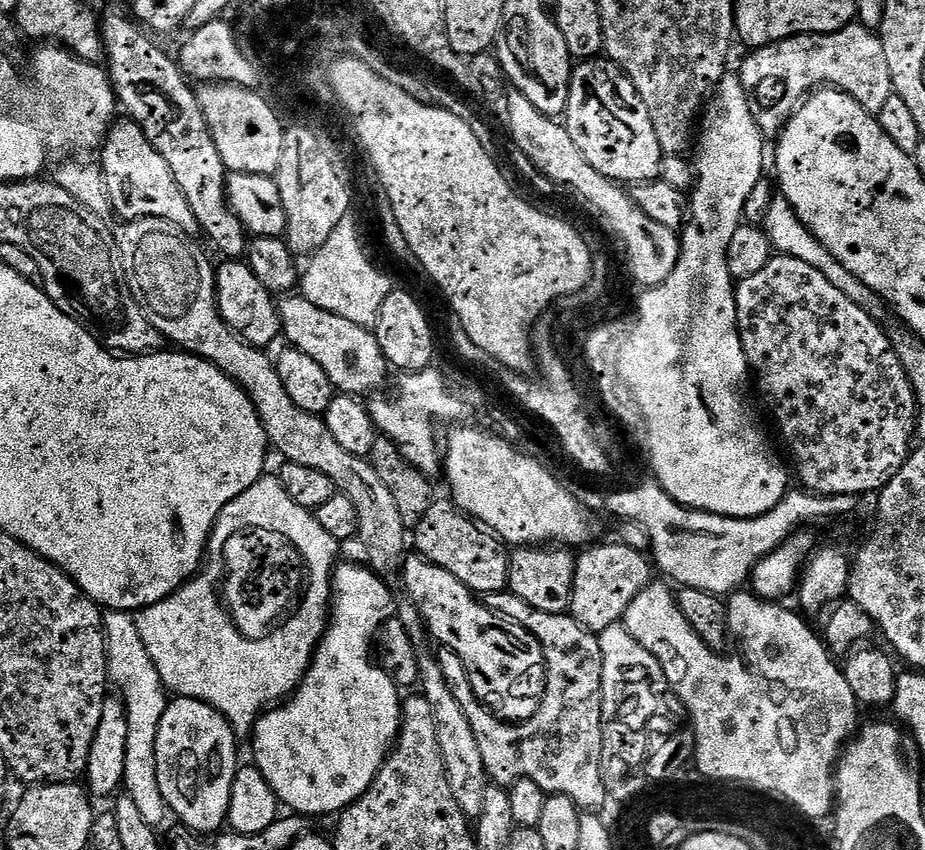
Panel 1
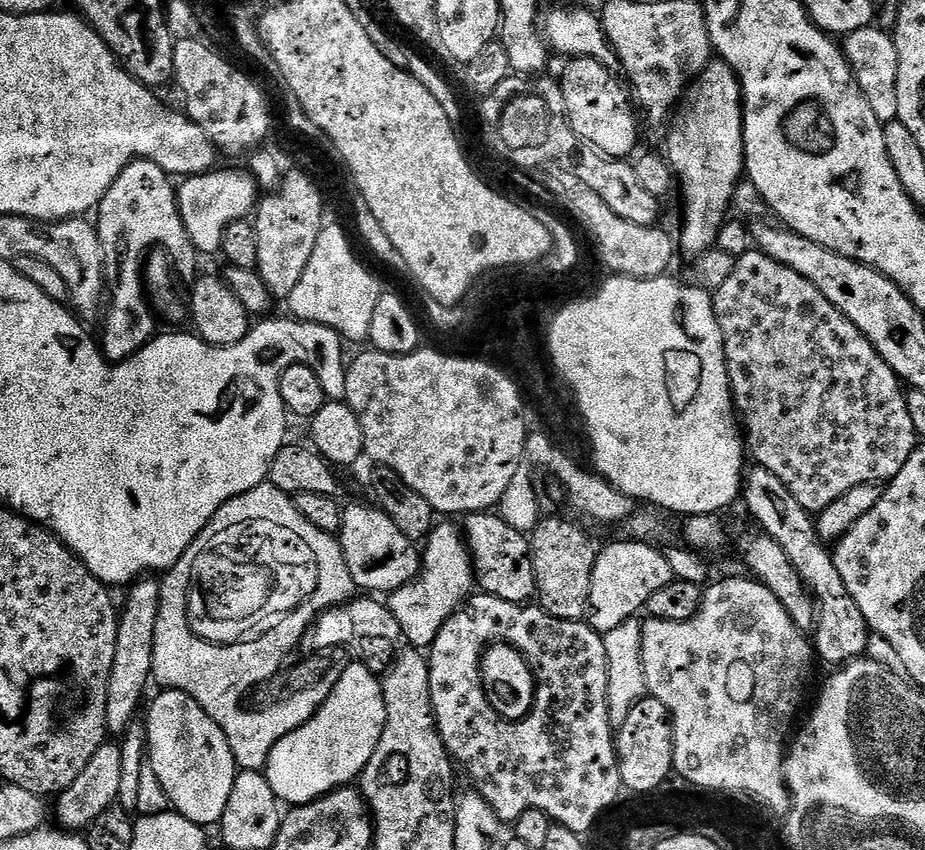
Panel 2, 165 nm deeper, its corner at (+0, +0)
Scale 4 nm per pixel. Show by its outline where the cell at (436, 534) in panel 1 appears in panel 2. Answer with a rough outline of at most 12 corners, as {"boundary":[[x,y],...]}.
{"boundary":[[487,511],[462,535],[480,592],[536,596],[525,533]]}

